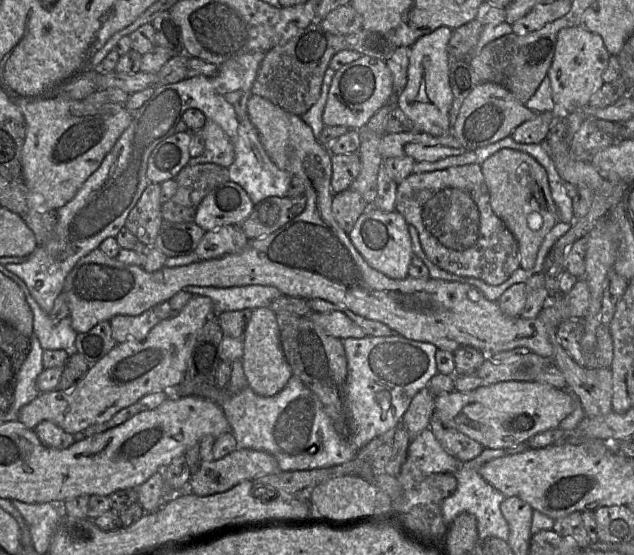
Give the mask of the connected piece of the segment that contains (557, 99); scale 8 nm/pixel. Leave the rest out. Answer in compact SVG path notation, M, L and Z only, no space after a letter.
M582 26L561 29L558 32L554 58L548 70L552 99L561 114L583 110L590 98L602 87L602 75L608 65L610 54L603 39Z

